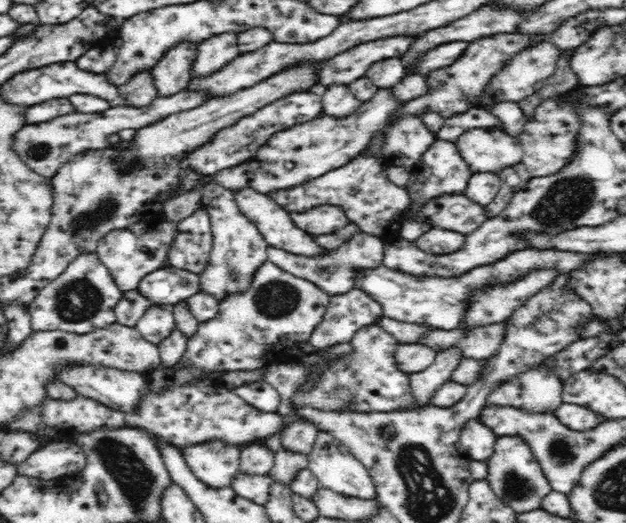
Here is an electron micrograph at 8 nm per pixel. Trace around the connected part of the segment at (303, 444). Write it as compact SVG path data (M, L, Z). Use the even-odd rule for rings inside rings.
M294 420L281 432L280 444L290 452L308 454L312 452L319 428L316 424L303 420Z

